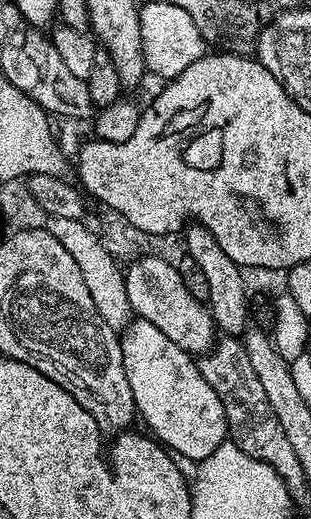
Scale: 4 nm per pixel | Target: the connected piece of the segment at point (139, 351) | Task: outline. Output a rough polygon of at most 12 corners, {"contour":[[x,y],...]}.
{"contour":[[150,319],[120,338],[134,410],[183,460],[228,439],[195,356]]}

